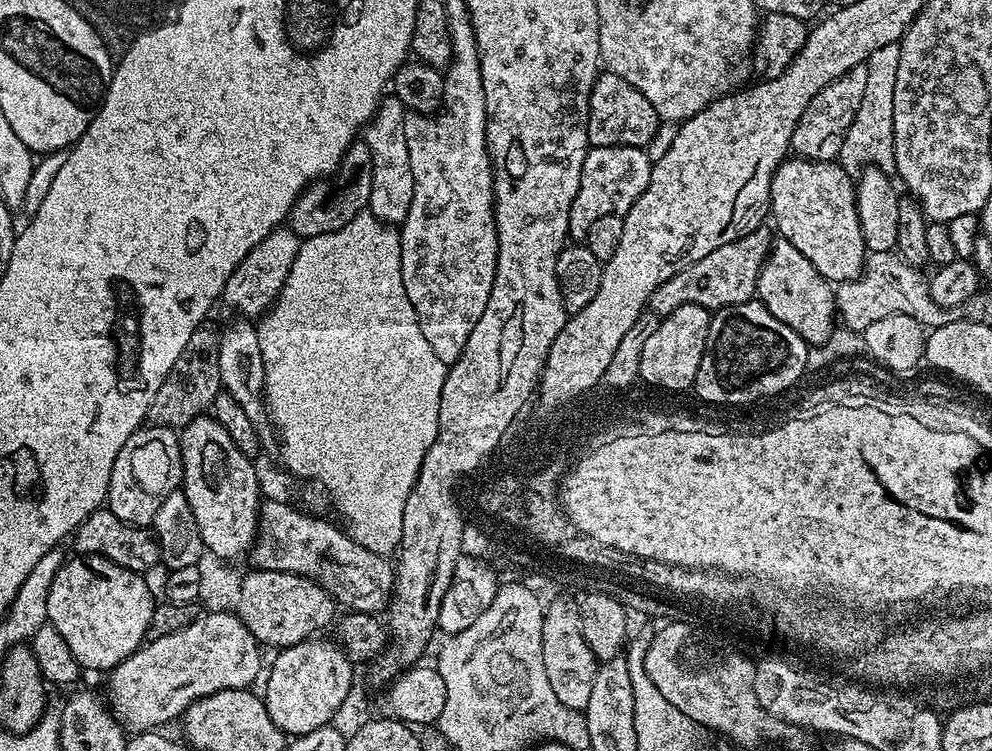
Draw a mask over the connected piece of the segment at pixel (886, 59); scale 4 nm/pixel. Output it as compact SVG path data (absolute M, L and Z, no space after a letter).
M896 41L874 50L870 58L865 61L867 66L865 93L862 94L862 103L858 106L858 112L846 132L836 159L836 162L842 165L853 178L859 177L865 167L880 168L887 173L895 169L893 162L894 87L900 58L901 46L899 41Z

